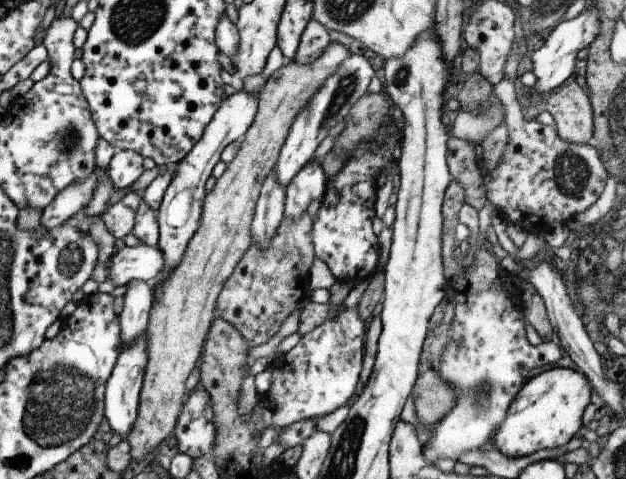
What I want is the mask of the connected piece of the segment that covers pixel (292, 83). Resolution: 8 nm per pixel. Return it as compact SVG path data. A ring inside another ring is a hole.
M330 41L314 62L304 66L285 61L270 74L259 89L254 120L244 133L236 156L226 164L226 170L204 197L198 228L188 240L180 264L158 286L151 287L153 299L145 328L148 360L139 390L136 418L132 430L124 437L129 444L131 462L141 462L173 434L187 392L184 382L195 367L199 349L216 315L217 296L234 266L251 246L250 223L262 182L274 167L298 110L310 102L314 92L350 54L342 44Z

